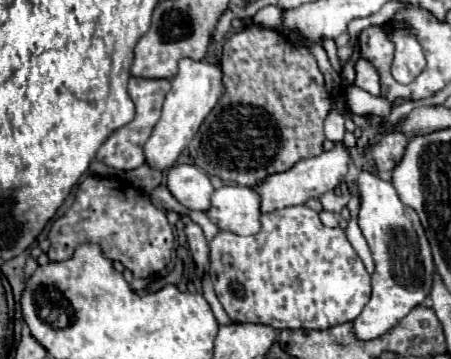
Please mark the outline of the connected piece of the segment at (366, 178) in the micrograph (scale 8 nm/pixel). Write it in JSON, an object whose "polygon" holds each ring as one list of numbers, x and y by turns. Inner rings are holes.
{"polygon":[[360,171,360,213,358,227,368,241,376,269,372,273,372,295,362,313,352,321,354,337,362,341,376,339,392,329,400,319,404,319,410,309,420,305,434,283,434,261,430,245,420,225,416,211,406,207,390,181,380,179,370,171]]}

